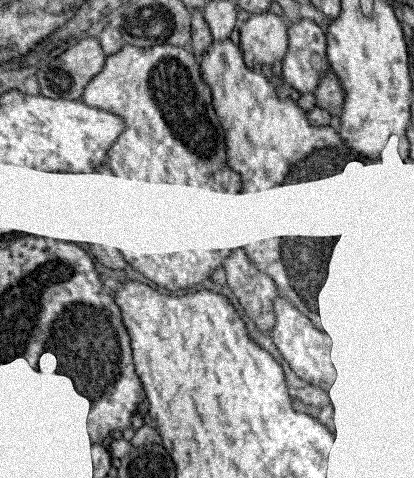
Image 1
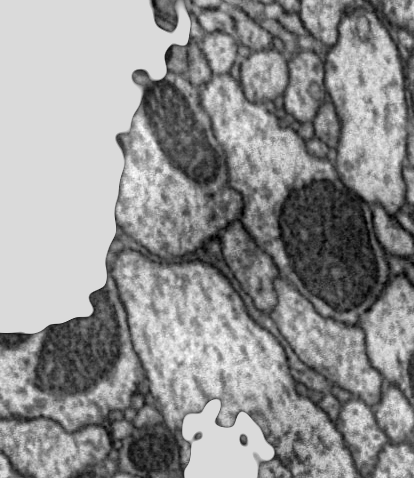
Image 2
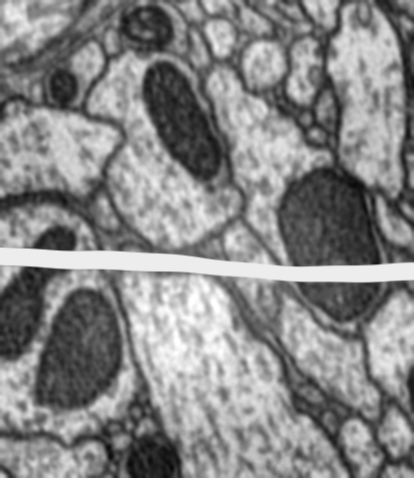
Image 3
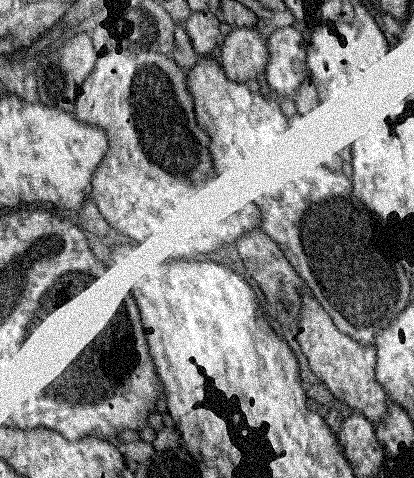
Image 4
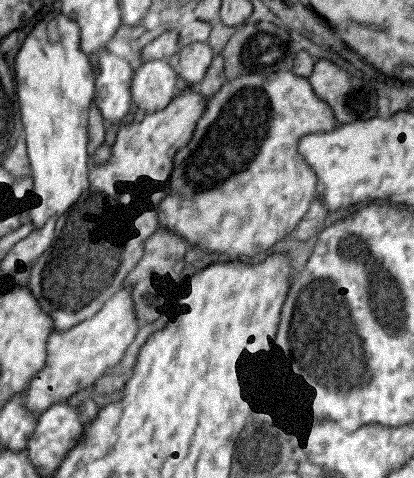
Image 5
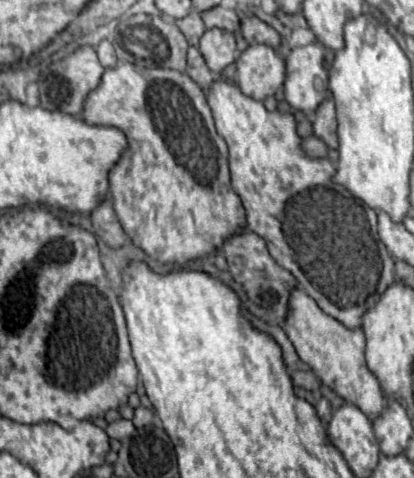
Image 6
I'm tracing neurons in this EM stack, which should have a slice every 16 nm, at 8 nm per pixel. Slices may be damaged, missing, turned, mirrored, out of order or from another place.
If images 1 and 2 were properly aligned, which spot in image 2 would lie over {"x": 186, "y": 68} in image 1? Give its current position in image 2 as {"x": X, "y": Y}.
{"x": 183, "y": 95}

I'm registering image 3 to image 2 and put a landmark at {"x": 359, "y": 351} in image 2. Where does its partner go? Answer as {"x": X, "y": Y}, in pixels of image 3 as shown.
{"x": 359, "y": 362}

